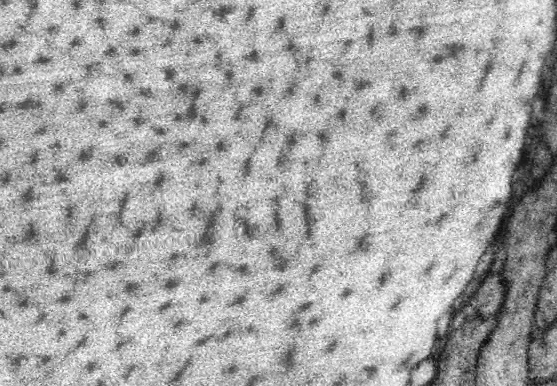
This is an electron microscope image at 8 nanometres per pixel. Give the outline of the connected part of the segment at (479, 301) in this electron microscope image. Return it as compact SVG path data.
M501 272L497 276L485 276L483 284L479 286L477 294L473 294L475 298L475 306L477 306L477 314L475 318L487 318L487 316L497 316L497 312L501 310L503 306L503 300L505 300L505 294L507 294L507 286L505 286L505 280L501 276Z

